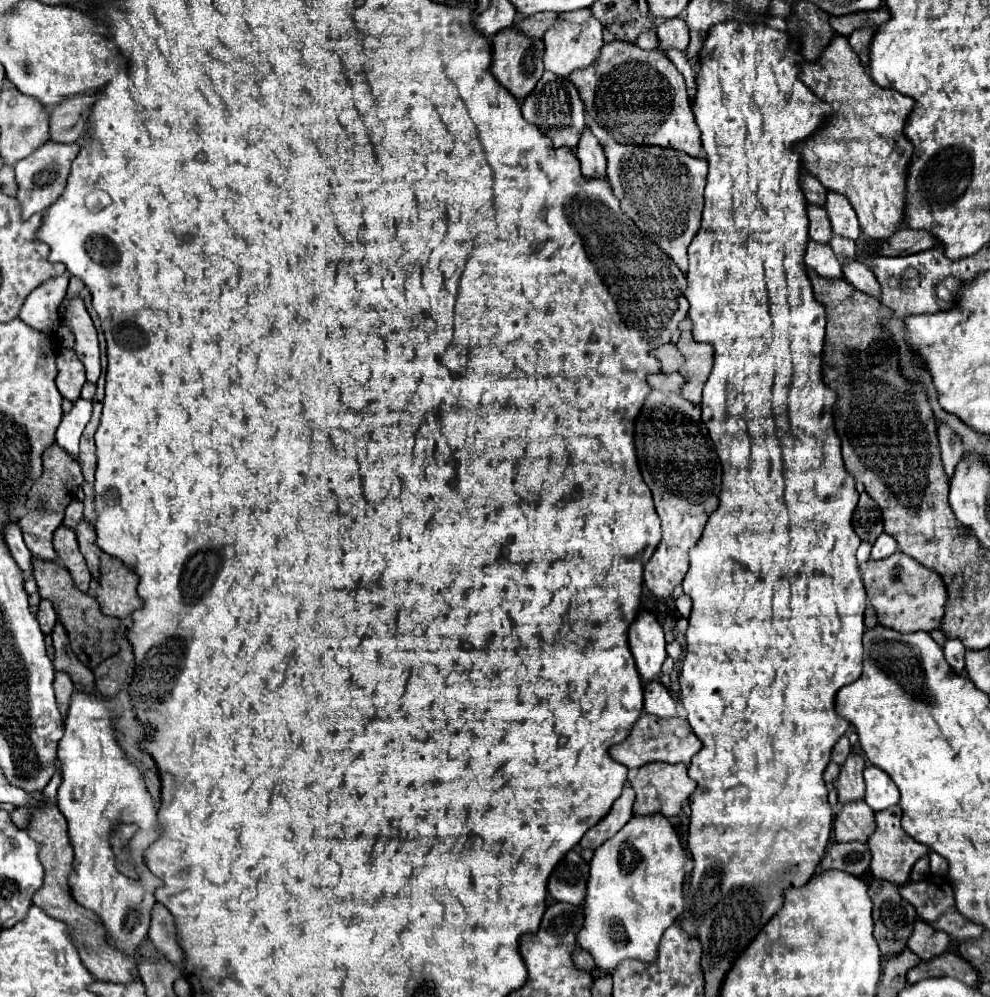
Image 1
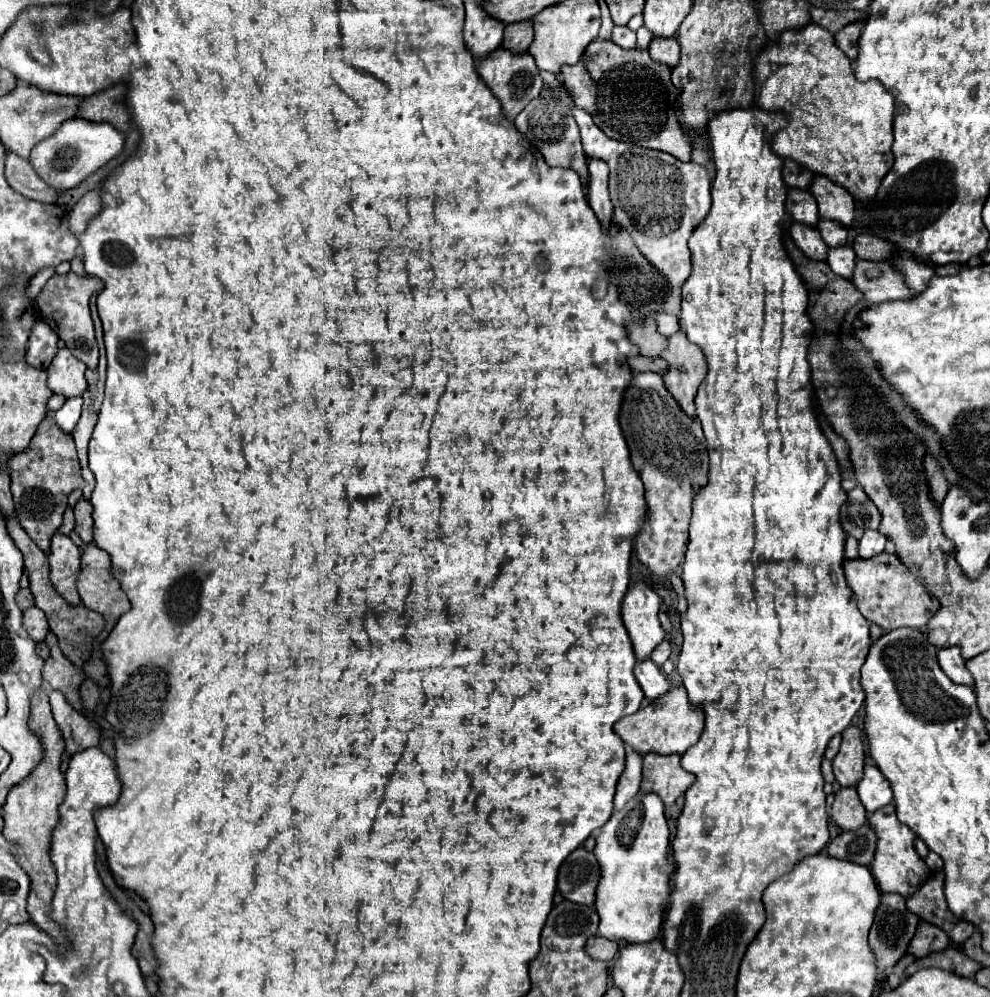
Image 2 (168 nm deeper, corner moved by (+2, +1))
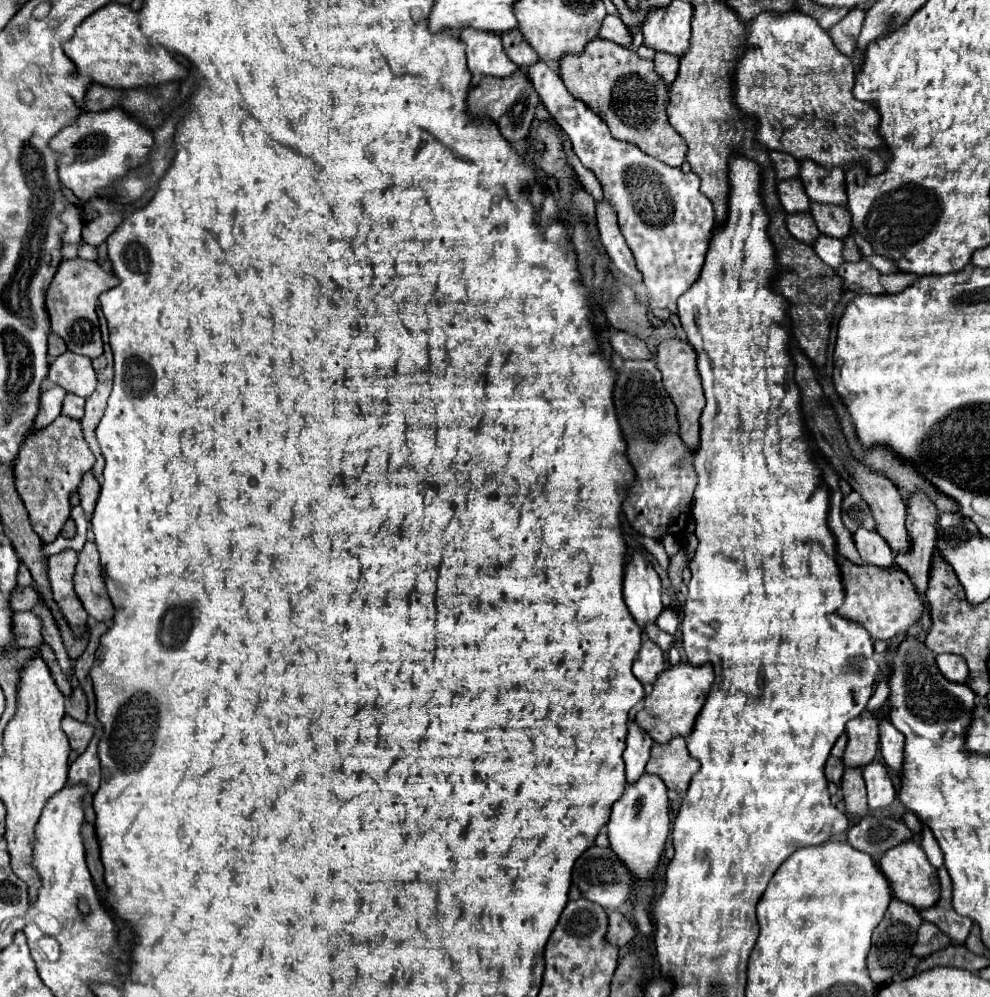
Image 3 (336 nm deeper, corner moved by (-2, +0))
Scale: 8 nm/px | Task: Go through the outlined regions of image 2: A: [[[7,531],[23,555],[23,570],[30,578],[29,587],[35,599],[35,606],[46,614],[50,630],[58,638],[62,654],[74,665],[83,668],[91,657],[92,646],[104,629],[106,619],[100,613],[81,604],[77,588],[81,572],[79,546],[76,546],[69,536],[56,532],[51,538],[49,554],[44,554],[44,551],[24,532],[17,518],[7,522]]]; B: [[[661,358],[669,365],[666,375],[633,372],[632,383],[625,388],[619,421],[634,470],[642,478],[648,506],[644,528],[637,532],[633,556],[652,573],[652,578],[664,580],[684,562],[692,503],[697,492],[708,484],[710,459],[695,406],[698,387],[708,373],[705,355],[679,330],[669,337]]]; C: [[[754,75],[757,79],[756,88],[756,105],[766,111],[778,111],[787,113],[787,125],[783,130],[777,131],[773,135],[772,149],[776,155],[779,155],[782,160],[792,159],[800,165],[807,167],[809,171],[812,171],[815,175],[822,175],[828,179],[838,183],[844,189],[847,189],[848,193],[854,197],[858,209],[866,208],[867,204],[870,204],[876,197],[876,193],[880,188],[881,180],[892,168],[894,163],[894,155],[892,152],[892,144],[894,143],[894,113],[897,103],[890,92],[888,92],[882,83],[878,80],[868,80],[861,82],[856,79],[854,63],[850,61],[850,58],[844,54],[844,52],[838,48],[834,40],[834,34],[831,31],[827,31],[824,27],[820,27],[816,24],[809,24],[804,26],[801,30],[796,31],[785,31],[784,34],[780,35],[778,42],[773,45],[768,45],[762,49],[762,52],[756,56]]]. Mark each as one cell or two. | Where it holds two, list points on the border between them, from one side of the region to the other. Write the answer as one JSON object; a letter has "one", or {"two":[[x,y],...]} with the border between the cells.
{"A":{"two":[[47,554],[49,576],[54,589],[67,602],[80,604]]},"B":{"two":[[663,376],[663,383],[667,391],[688,415],[695,416]]},"C":"one"}

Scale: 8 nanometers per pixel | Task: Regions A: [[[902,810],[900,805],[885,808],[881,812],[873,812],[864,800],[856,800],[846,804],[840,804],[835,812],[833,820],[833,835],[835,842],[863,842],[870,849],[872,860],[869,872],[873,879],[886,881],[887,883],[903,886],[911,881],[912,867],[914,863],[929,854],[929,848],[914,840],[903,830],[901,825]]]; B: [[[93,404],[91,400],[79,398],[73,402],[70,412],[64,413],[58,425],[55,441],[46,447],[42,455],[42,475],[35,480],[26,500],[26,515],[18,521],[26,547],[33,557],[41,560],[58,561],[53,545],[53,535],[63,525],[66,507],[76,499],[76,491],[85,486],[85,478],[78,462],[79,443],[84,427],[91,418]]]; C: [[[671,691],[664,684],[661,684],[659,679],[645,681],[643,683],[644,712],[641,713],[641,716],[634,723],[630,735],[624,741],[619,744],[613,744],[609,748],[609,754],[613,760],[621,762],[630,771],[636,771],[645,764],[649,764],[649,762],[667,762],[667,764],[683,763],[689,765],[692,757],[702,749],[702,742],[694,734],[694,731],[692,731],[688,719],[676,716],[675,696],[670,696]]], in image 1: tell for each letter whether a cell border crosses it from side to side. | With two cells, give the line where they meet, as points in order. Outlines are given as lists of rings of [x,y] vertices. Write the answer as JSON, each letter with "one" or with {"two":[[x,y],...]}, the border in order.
{"A":{"two":[[875,813],[874,826],[867,838],[867,842]]},"B":{"two":[[54,441],[66,450],[77,459]]},"C":{"two":[[644,712],[660,717],[675,715]]}}

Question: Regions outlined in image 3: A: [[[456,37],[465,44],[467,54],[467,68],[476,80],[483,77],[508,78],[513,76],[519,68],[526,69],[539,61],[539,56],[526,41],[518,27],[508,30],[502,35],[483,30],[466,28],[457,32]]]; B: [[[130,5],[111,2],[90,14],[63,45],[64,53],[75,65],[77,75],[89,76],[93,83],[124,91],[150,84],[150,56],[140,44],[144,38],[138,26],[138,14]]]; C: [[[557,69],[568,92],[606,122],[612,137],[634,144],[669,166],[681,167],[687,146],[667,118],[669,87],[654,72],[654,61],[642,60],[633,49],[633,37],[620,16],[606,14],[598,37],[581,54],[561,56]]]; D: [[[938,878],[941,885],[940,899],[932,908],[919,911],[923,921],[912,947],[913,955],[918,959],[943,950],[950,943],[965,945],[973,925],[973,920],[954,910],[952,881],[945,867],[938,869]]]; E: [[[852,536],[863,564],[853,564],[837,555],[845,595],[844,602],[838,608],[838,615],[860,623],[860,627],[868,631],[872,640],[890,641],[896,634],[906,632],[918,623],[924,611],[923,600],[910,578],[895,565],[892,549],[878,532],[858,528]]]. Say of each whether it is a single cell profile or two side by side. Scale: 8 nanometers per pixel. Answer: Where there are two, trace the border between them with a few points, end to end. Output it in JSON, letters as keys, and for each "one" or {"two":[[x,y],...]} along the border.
{"A":{"two":[[500,35],[501,46],[505,54],[519,67]]},"B":"one","C":{"two":[[598,37],[610,39],[632,48]]},"D":{"two":[[923,921],[933,923],[951,942]]},"E":{"two":[[863,563],[879,567],[895,567]]}}

